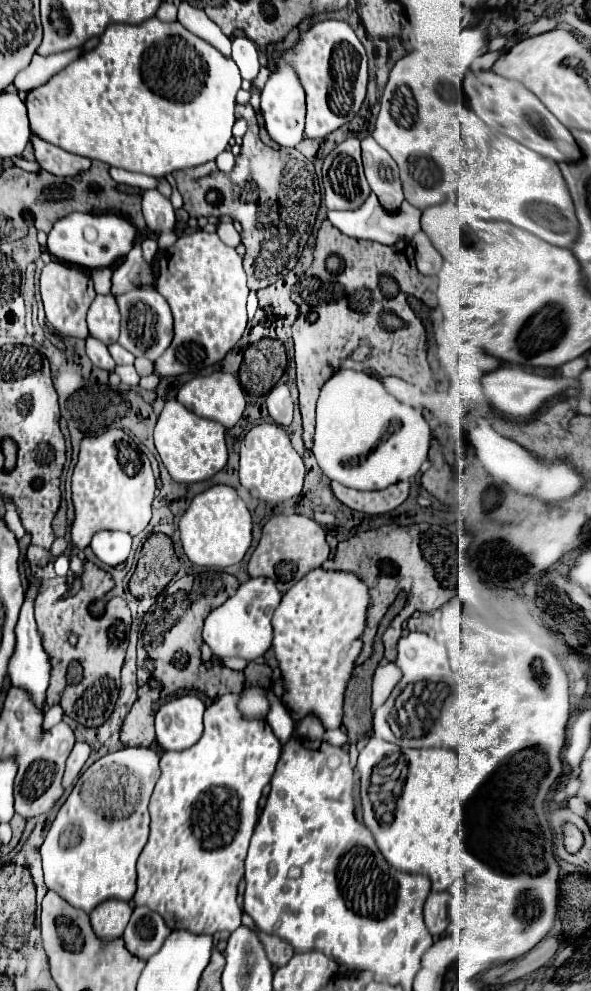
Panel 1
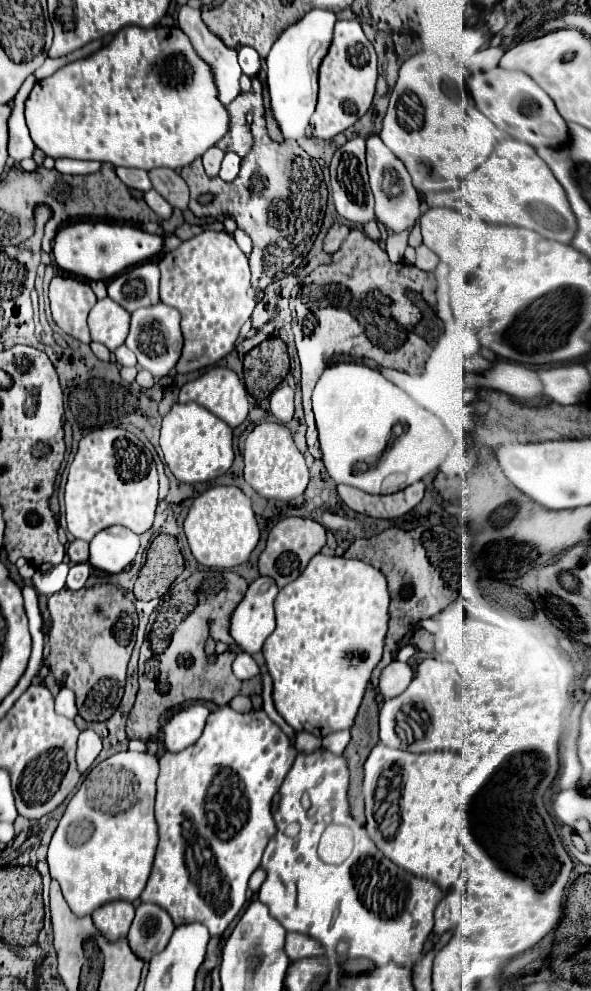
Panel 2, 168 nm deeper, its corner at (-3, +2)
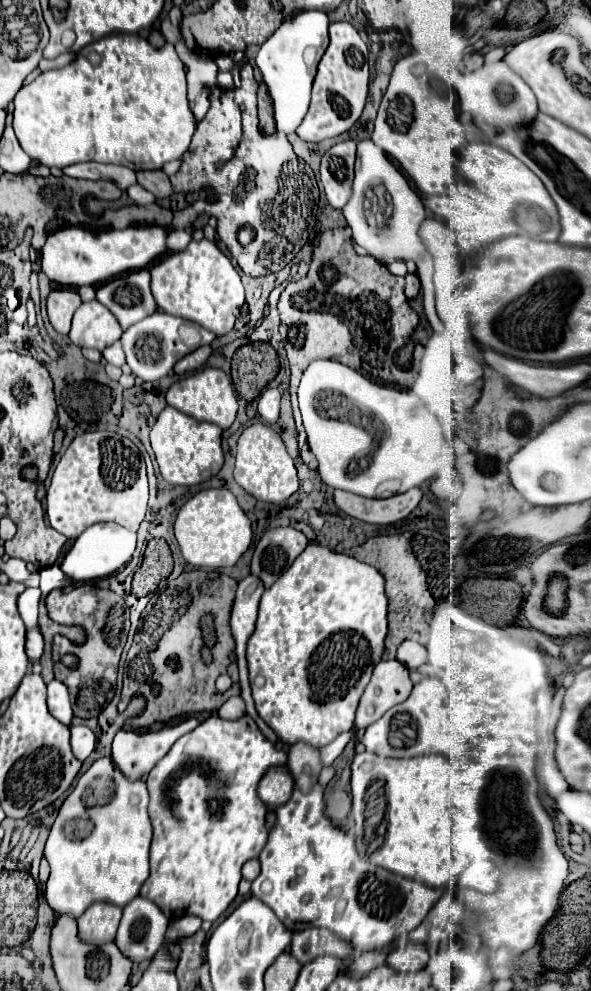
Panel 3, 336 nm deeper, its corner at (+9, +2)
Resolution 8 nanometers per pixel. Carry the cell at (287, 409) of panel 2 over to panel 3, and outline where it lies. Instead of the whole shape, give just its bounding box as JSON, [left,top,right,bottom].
[259,388,281,424]

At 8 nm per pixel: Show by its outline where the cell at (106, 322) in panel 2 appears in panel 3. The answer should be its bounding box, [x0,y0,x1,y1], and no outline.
[69,300,121,352]

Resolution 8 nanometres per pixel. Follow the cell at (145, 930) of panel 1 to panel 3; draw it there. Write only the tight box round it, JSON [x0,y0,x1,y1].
[115,896,167,964]

